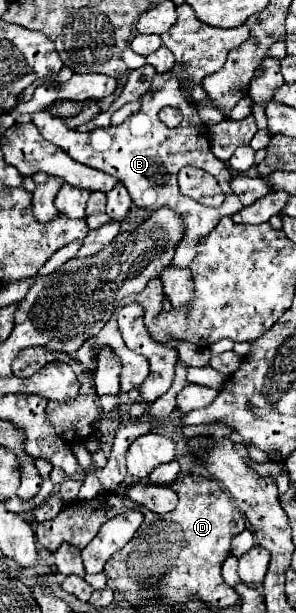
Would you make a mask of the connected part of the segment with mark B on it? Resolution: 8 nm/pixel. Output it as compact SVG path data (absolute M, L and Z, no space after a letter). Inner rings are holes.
M162 73L154 77L154 85L150 91L142 97L142 107L138 113L128 117L118 127L106 127L106 129L94 129L90 133L80 133L66 129L64 121L58 117L52 117L48 111L40 111L32 115L32 123L38 127L44 139L58 145L62 151L66 151L74 161L84 163L88 167L100 169L104 173L110 173L122 181L122 185L128 189L132 201L148 211L156 211L160 207L168 207L180 215L184 223L184 235L180 243L174 249L174 267L190 267L190 263L196 259L196 247L202 237L206 237L222 217L234 215L242 209L242 203L238 201L238 195L230 189L232 173L226 167L224 161L214 157L211 149L210 132L198 117L185 118L176 129L168 129L158 119L158 111L166 105L184 109L186 99L180 93L178 81L174 81L174 75ZM186 165L206 169L210 175L214 175L222 187L222 193L226 193L226 201L220 207L206 207L198 201L192 201L190 197L184 197L178 189L178 171Z

